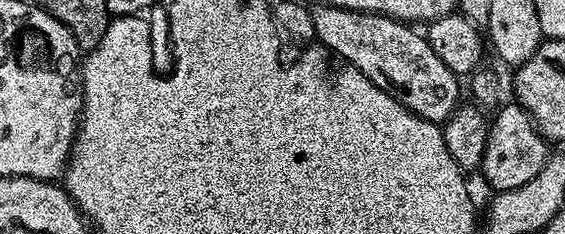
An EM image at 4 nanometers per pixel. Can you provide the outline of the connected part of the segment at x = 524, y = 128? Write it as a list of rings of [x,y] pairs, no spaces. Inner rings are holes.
[[[504,103],[494,113],[487,129],[481,173],[487,179],[492,193],[517,190],[517,186],[525,186],[525,182],[537,178],[537,174],[541,174],[546,166],[549,155],[549,141],[537,130],[533,118],[519,103],[510,103]]]

